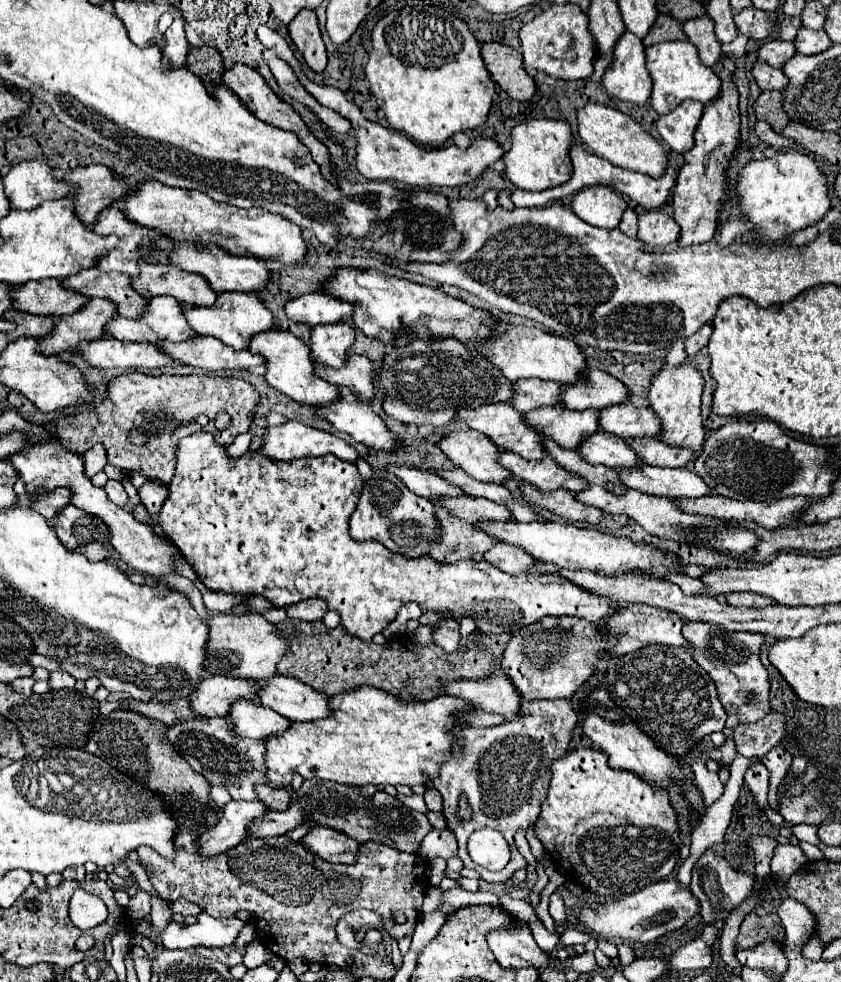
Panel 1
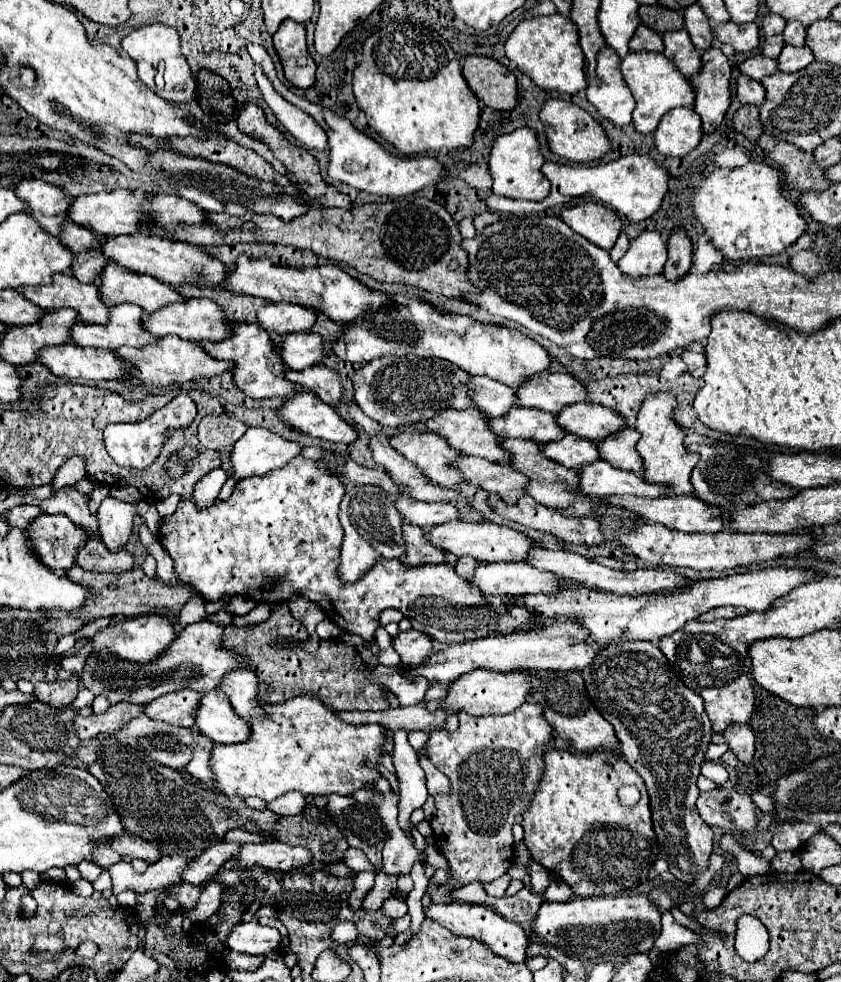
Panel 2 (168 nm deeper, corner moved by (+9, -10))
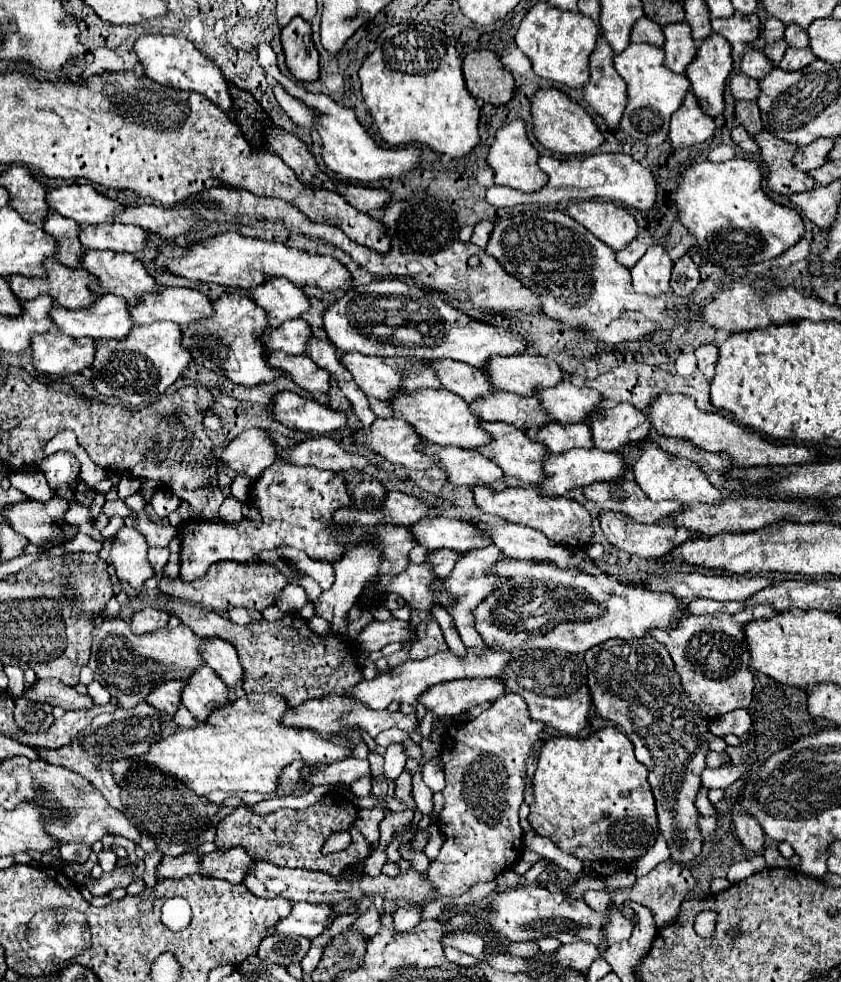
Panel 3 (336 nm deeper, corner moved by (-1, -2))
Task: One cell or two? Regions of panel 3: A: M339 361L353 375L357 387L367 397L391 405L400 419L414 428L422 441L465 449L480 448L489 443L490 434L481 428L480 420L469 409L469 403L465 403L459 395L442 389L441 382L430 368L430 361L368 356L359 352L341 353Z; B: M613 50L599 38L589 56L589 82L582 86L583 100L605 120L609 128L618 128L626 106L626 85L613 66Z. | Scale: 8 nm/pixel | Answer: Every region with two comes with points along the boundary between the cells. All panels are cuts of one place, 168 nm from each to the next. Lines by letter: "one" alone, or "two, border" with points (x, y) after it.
A: two, border (441, 389), (419, 388), (414, 391), (395, 391), (387, 401)
B: one

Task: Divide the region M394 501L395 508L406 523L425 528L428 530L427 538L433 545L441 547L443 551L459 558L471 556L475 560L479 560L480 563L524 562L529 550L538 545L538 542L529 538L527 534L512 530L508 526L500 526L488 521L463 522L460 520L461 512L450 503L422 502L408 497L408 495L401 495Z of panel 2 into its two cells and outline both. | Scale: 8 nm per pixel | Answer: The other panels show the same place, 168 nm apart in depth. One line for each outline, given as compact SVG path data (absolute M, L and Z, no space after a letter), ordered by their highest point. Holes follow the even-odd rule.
M401 495L394 501L395 508L403 516L406 523L415 524L428 531L438 524L461 518L461 512L450 503L422 502L408 497L408 495Z
M460 519L438 524L428 531L427 538L431 540L433 545L441 547L447 553L449 552L459 558L471 556L475 560L479 560L480 563L524 562L529 550L538 545L538 542L529 538L527 534L512 530L508 526L500 526L488 521L463 522Z

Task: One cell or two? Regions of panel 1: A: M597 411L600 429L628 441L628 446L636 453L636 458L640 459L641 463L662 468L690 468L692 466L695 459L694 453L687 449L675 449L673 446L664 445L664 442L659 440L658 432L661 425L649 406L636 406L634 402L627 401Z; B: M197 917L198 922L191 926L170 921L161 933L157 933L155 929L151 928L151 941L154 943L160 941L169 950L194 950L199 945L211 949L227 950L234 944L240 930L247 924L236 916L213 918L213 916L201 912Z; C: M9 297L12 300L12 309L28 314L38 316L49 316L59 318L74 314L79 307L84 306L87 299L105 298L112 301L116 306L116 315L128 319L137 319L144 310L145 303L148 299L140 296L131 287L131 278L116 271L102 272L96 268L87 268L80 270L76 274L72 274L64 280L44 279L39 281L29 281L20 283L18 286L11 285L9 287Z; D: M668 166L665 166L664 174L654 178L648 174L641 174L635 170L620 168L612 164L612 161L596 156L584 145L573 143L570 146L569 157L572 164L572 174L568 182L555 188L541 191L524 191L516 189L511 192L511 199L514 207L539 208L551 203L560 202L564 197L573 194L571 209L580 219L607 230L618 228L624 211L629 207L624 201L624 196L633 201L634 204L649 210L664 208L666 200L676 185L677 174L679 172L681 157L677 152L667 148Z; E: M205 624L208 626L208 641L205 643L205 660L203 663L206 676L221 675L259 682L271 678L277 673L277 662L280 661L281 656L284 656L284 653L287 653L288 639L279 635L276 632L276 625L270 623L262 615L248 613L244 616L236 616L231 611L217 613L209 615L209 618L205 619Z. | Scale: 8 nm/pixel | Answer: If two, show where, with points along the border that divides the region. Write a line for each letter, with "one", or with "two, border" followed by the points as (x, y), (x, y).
A: two, border (657, 436), (633, 437), (628, 441)
B: one
C: two, border (61, 281), (60, 284), (65, 289), (81, 293), (87, 298)
D: two, border (575, 195), (584, 187), (600, 184), (611, 187), (623, 196)
E: one

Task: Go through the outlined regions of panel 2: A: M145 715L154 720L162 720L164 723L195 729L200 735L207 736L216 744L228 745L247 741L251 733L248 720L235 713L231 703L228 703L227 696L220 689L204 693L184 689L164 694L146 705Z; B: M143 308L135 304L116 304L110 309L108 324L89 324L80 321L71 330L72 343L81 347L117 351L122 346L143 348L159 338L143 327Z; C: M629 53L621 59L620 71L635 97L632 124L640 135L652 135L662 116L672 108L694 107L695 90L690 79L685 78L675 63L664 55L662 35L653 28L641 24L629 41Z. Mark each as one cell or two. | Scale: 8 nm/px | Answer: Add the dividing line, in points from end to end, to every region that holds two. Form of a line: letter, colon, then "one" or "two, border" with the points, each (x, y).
A: two, border (203, 693), (199, 699), (199, 705), (195, 709), (194, 728)
B: one
C: two, border (630, 51), (647, 50), (663, 53)

